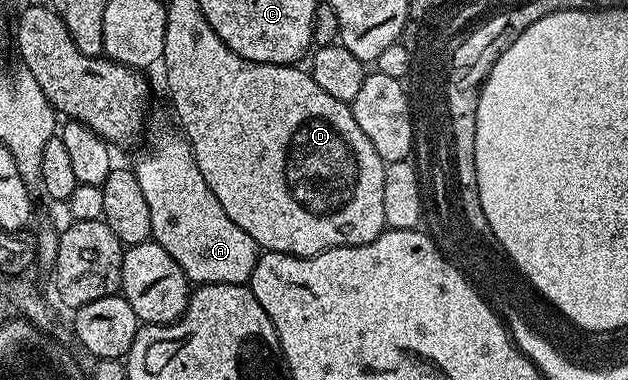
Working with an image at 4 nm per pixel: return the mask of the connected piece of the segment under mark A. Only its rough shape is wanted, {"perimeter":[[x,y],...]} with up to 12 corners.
{"perimeter":[[186,137],[133,163],[151,238],[188,283],[250,283],[260,247],[225,216]]}

